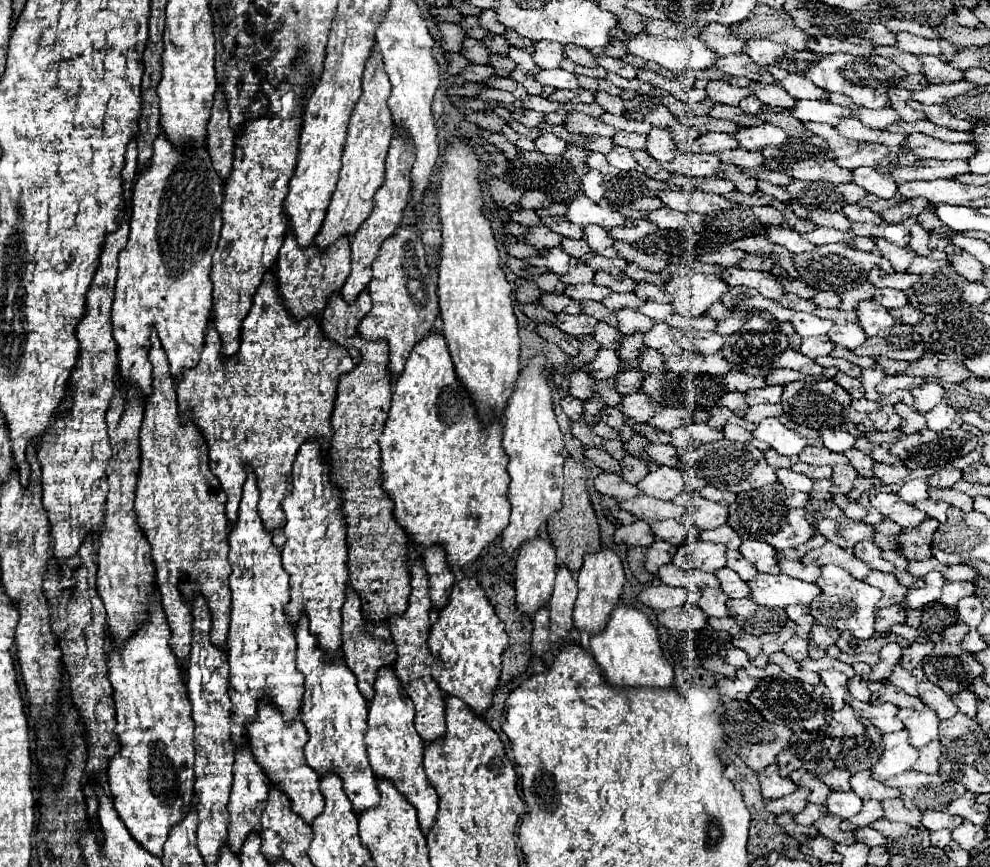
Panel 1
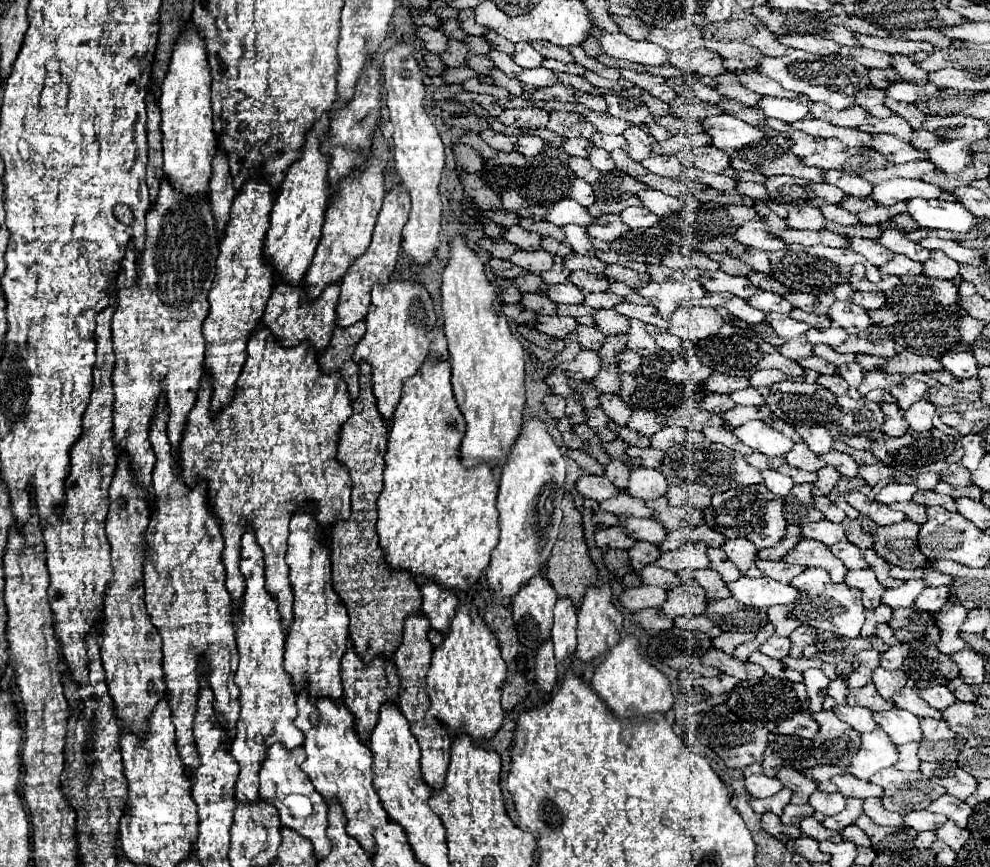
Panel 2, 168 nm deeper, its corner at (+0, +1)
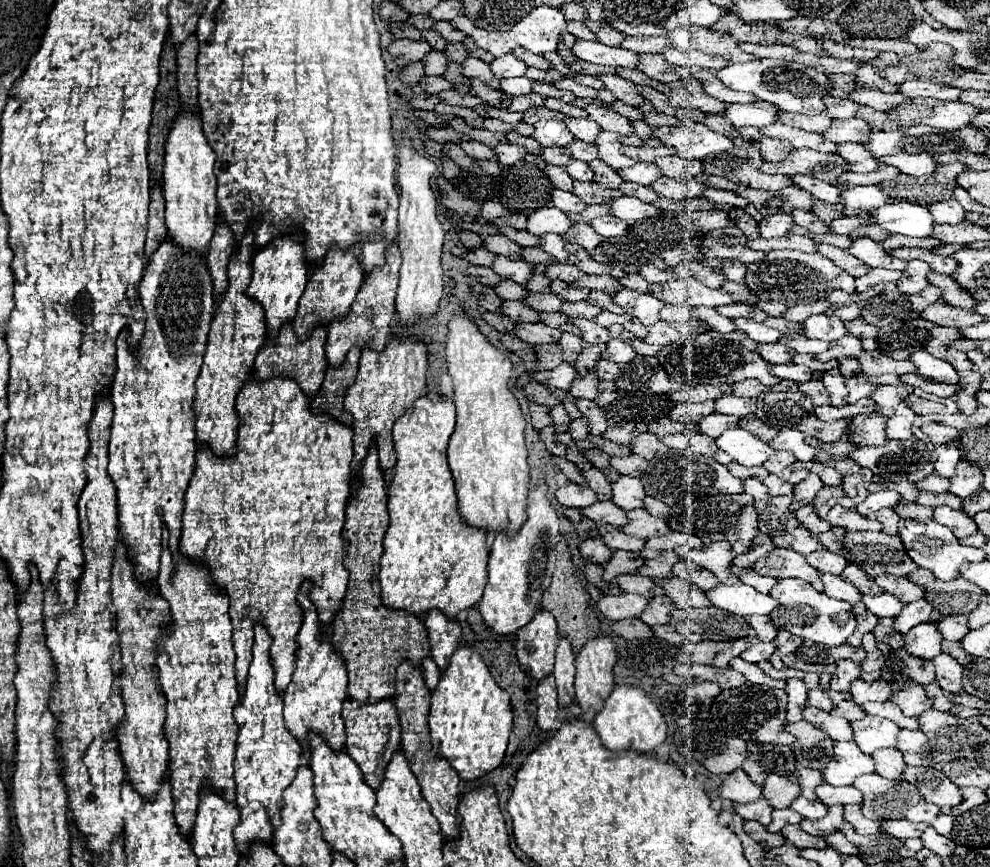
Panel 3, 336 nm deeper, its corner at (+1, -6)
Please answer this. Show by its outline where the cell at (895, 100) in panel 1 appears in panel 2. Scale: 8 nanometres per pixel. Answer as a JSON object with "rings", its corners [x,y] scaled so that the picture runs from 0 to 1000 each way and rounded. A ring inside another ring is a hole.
{"rings":[[[875,100],[865,105],[865,121],[875,126],[877,133],[885,133],[885,135],[897,135],[901,133],[901,128],[897,123],[893,123],[893,103],[885,103],[885,100]]]}

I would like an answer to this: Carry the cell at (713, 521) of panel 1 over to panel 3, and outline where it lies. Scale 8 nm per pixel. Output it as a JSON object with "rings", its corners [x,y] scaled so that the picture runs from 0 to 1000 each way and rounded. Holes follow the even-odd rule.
{"rings":[[[652,586],[645,588],[637,588],[633,591],[635,595],[635,604],[629,607],[627,611],[635,614],[637,618],[647,618],[647,621],[660,621],[660,618],[672,618],[678,614],[674,600],[658,595]]]}

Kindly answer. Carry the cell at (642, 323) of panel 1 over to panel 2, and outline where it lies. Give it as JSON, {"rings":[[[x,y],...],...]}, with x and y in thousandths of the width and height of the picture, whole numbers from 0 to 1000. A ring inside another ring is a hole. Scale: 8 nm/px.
{"rings":[[[606,356],[600,361],[600,373],[610,386],[624,386],[634,382],[634,368],[620,356]]]}

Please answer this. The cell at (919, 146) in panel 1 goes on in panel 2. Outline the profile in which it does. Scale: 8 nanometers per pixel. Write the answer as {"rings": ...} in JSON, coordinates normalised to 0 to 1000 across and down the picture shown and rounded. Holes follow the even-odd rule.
{"rings":[[[883,156],[881,165],[877,170],[889,179],[895,179],[897,188],[917,188],[917,186],[935,181],[935,174],[923,172],[921,167],[909,163],[903,156]]]}

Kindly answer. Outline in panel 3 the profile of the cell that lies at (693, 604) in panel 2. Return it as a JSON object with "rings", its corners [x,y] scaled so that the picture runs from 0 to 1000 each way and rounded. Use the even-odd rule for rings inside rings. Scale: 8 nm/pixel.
{"rings":[[[662,687],[656,694],[656,701],[652,701],[652,706],[645,710],[652,720],[656,722],[664,722],[664,720],[676,720],[678,717],[678,704],[682,701],[682,697],[676,692],[676,687]]]}

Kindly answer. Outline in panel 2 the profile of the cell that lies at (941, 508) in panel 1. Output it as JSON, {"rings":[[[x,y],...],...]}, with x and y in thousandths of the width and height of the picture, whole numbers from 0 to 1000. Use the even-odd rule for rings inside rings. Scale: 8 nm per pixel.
{"rings":[[[915,578],[915,580],[901,580],[901,582],[897,582],[899,587],[909,587],[911,592],[915,592],[915,596],[919,599],[919,601],[923,601],[923,603],[933,603],[935,601],[935,585],[931,585],[931,582],[927,582],[927,580],[923,580],[923,578]]]}

